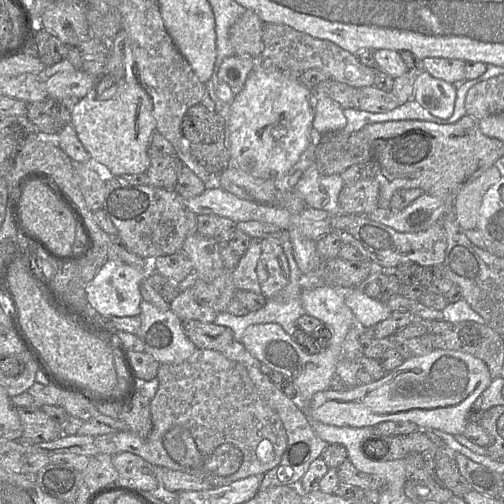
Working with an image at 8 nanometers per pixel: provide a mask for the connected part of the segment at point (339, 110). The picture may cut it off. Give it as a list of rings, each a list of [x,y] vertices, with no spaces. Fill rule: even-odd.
[[[314,96],[314,133],[342,130],[347,124],[343,108],[329,96]]]

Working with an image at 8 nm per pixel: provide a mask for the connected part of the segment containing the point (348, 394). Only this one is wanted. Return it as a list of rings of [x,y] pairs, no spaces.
[[[434,349],[428,354],[415,356],[404,360],[404,362],[397,368],[395,368],[393,371],[387,373],[381,379],[374,381],[372,383],[359,384],[345,391],[336,391],[333,389],[327,389],[324,391],[317,392],[310,402],[308,408],[308,418],[309,420],[312,419],[327,425],[339,426],[339,427],[344,426],[358,427],[358,428],[376,426],[379,423],[386,421],[408,421],[415,423],[419,427],[419,430],[441,430],[451,435],[461,435],[463,434],[465,427],[468,424],[468,412],[472,407],[472,404],[479,396],[481,396],[483,391],[491,384],[491,382],[492,378],[490,376],[488,367],[482,360],[464,352]]]

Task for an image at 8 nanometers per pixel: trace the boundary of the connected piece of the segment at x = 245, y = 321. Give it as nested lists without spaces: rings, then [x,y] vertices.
[[[288,239],[282,240],[282,247],[287,257],[290,268],[290,277],[288,285],[277,296],[267,299],[266,304],[258,310],[251,311],[241,316],[232,315],[226,311],[219,312],[217,314],[214,323],[230,328],[234,335],[234,341],[241,342],[245,330],[248,326],[253,324],[277,323],[289,335],[292,336],[295,330],[297,329],[297,319],[305,314],[304,308],[301,303],[302,291],[319,284],[324,284],[320,281],[320,278],[317,275],[307,275],[301,272],[294,258],[292,244]]]

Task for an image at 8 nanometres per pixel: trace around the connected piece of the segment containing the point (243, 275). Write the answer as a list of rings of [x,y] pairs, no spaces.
[[[252,238],[247,251],[240,257],[237,267],[232,271],[232,278],[237,290],[261,293],[257,277],[257,263],[262,251],[263,238]]]

